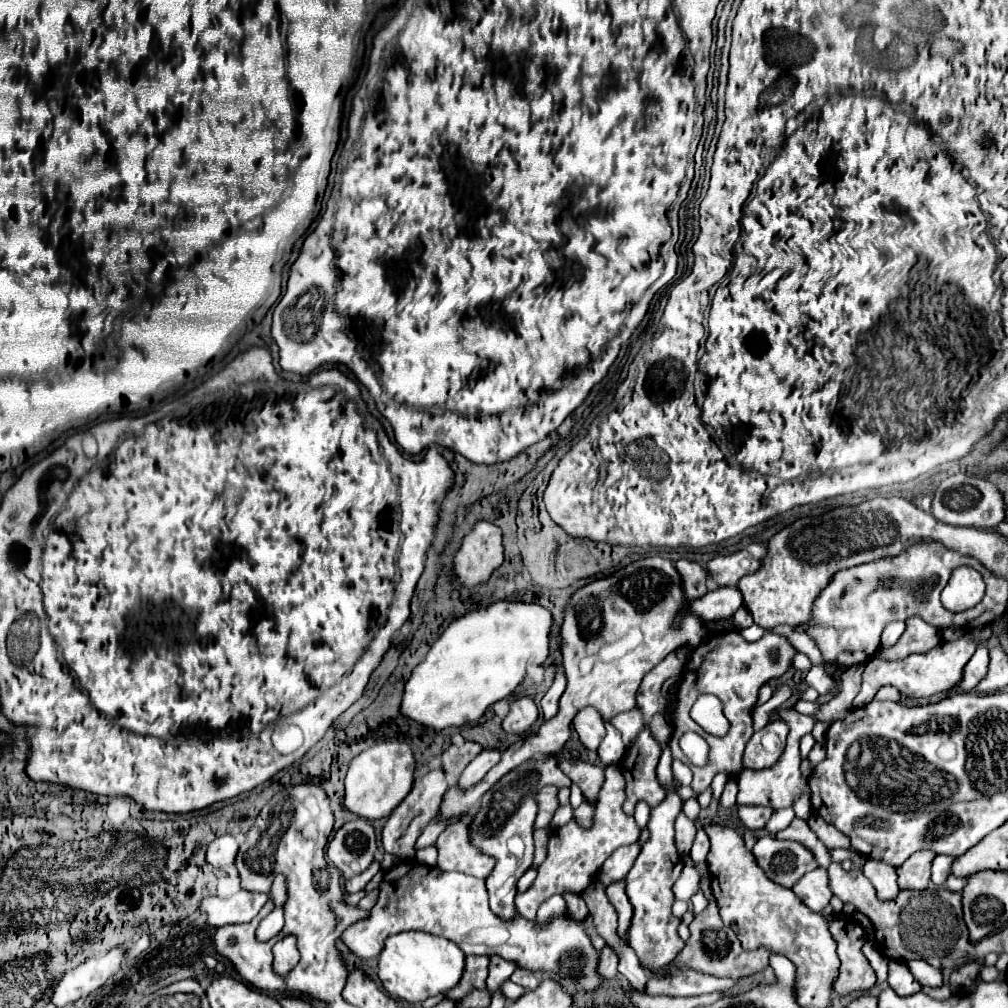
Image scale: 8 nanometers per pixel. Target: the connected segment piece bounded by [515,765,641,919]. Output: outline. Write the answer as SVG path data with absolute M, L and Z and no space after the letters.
M609 765L605 769L605 783L603 783L603 789L597 799L595 825L589 831L585 831L575 823L575 819L571 819L565 827L551 833L549 855L547 855L545 863L541 865L537 879L531 883L531 887L525 893L515 895L515 905L521 915L525 915L527 919L535 919L537 907L555 893L563 893L567 889L573 893L581 893L593 881L593 877L597 875L597 871L601 869L605 859L617 847L633 845L641 837L641 829L637 827L635 819L623 811L623 803L625 803L623 775L617 765Z

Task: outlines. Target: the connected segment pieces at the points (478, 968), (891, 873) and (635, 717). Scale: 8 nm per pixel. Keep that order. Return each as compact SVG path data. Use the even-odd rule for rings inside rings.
M469 955L465 959L465 973L463 979L459 981L457 987L453 987L447 997L453 1001L463 999L463 995L467 997L467 993L471 993L471 989L483 989L485 987L485 979L487 979L487 967L489 967L489 957L485 955Z
M868 859L862 871L875 887L879 899L893 899L899 893L897 873L894 867Z
M631 709L631 711L615 715L611 719L611 725L615 729L619 729L619 733L623 735L625 747L631 747L633 741L637 739L637 735L641 733L641 729L645 727L645 721L643 721L643 713L639 709Z

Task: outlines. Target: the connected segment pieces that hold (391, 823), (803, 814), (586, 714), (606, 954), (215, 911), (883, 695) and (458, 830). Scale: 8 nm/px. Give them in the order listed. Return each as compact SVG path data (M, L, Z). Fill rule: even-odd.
M435 769L435 771L429 771L425 775L419 775L415 777L413 781L413 787L409 791L409 795L403 799L403 803L389 815L385 827L383 827L383 833L381 833L381 843L383 843L383 849L387 853L393 853L397 857L403 857L403 859L413 859L415 857L415 841L417 837L421 835L421 831L433 821L435 817L435 811L439 809L439 803L441 803L441 797L443 793L447 791L447 781L445 781L445 775L441 769Z
M801 793L799 797L795 797L793 811L795 811L795 815L799 819L809 819L809 815L811 815L811 801L809 801L807 793Z
M587 707L583 711L579 711L573 719L573 727L579 735L579 741L589 749L589 751L597 751L601 739L605 737L605 727L603 727L603 717Z
M603 947L601 949L601 961L599 961L599 973L605 979L613 979L617 975L617 965L619 965L619 955L615 953L613 947Z
M237 891L227 899L205 897L199 903L199 911L205 913L205 923L209 927L221 927L227 923L247 923L251 921L268 900L265 893Z
M881 687L881 689L877 691L875 699L877 699L877 701L893 701L893 703L899 703L901 695L899 695L899 691L897 691L895 687Z
M479 805L473 807L467 815L451 823L437 839L435 847L439 851L435 869L439 871L461 871L479 879L487 879L495 867L495 857L483 853L471 841L471 823L479 811Z

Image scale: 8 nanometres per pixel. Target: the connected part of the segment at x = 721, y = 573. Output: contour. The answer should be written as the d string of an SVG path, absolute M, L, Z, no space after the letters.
M737 551L725 557L715 557L707 563L707 575L717 587L735 585L743 575L749 575L759 569L759 561L753 559L747 551Z

